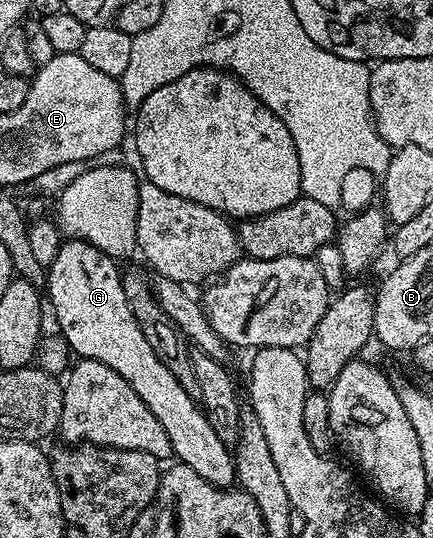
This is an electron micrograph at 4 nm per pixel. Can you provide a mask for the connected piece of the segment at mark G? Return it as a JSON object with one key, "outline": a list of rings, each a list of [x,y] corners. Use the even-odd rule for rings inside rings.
{"outline":[[[67,238],[47,270],[44,295],[49,310],[50,307],[54,310],[57,330],[71,352],[83,359],[108,365],[108,369],[120,373],[120,377],[136,389],[140,401],[148,405],[152,417],[164,425],[173,458],[200,473],[204,481],[217,487],[233,488],[236,476],[231,448],[220,441],[199,400],[184,393],[180,381],[176,381],[160,357],[152,353],[152,345],[148,345],[144,333],[140,333],[140,325],[136,325],[136,317],[132,317],[132,309],[124,297],[119,264],[91,243]]]}

